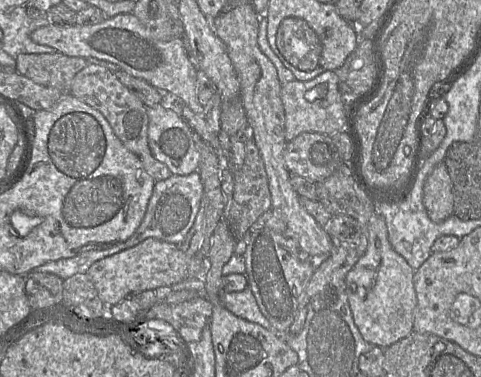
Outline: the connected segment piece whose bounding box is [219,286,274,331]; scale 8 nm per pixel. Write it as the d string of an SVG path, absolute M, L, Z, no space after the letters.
M249 286L241 292L223 293L219 289L219 299L222 305L235 316L259 324L267 330L274 331L270 322L261 313Z

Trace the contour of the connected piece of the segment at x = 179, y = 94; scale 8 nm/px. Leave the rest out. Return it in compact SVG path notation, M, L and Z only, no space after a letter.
M133 13L118 14L95 25L62 26L49 23L34 30L31 39L66 56L96 58L116 64L128 74L145 80L165 96L187 106L195 114L203 114L204 107L196 94L198 70L189 56L184 37L170 41L155 40Z

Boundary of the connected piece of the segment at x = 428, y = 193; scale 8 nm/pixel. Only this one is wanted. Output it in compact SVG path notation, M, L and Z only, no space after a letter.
M444 162L437 164L423 186L423 205L434 223L453 214L452 183Z

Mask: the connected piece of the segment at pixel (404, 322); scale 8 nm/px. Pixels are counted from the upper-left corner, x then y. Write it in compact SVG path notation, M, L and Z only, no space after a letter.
M374 214L366 226L368 246L355 266L346 275L346 295L354 323L368 343L387 348L413 332L417 297L413 283L415 271L391 246L382 216Z

